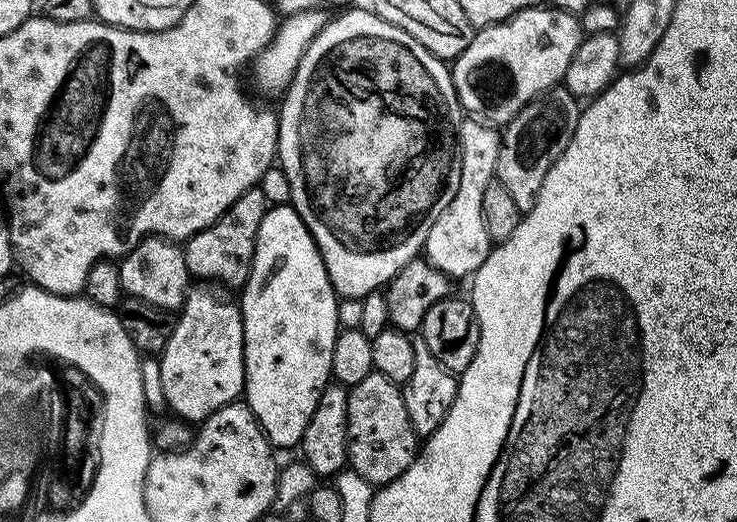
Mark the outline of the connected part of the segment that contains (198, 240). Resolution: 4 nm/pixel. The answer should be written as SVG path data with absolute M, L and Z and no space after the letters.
M257 186L235 200L212 227L191 236L183 245L184 261L189 273L195 279L197 276L200 279L197 281L200 282L217 280L228 288L243 289L254 271L252 259L256 249L256 227L262 222L269 207L268 201Z

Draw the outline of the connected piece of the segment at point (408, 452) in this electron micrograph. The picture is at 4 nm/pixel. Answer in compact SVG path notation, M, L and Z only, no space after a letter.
M372 371L348 388L348 459L350 468L373 486L389 484L416 461L418 429L410 422L401 385Z

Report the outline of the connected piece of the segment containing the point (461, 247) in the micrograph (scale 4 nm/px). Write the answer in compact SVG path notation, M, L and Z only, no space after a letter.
M461 119L458 124L458 167L460 181L458 194L450 198L446 210L438 214L429 223L422 245L423 259L444 272L449 278L456 276L471 277L486 262L488 253L494 247L494 241L488 237L486 222L482 214L482 194L486 186L494 183L496 163L500 153L501 133L491 128L491 123L483 124L480 120Z

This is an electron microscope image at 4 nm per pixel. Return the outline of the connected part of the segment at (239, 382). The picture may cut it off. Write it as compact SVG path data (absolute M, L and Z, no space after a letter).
M189 287L188 295L178 312L180 317L175 317L170 338L158 356L163 368L162 393L165 394L167 407L172 412L176 411L173 413L185 422L204 421L222 406L239 401L244 391L244 320L240 316L239 303L232 301L231 304L226 297L208 288L211 287Z

